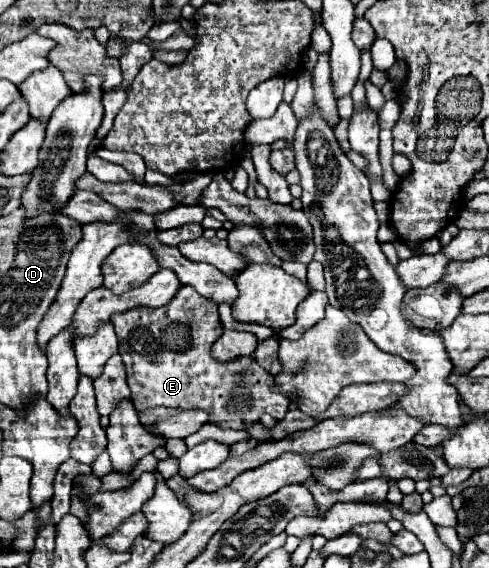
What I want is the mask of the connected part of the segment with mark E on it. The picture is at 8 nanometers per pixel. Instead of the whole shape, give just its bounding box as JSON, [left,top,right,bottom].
[112,285,290,429]

